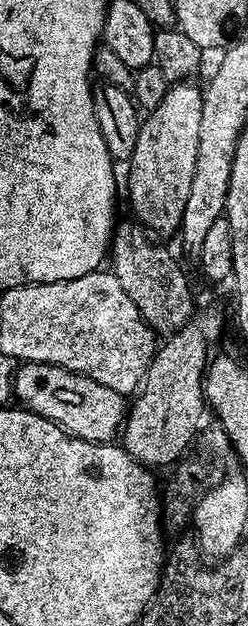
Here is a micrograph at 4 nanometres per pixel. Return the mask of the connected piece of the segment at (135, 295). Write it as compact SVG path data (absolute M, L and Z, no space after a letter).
M129 220L122 224L120 221L113 229L111 271L138 307L139 314L143 314L145 321L153 327L154 333L172 334L182 328L195 311L189 280L184 270L177 265L178 257L173 257L163 245L156 244L161 242L154 239L140 223Z

